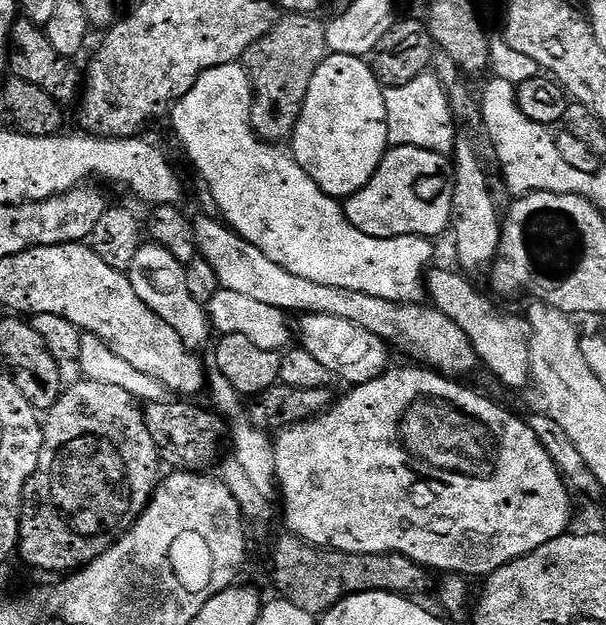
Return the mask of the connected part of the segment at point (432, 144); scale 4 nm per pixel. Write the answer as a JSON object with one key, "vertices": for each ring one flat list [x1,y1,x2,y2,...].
{"vertices":[[429,71,415,77,405,85,385,88,386,123,388,124,388,143,392,147,422,147,445,155,455,150,458,140,456,134,457,118,448,102,448,93,435,72]]}

